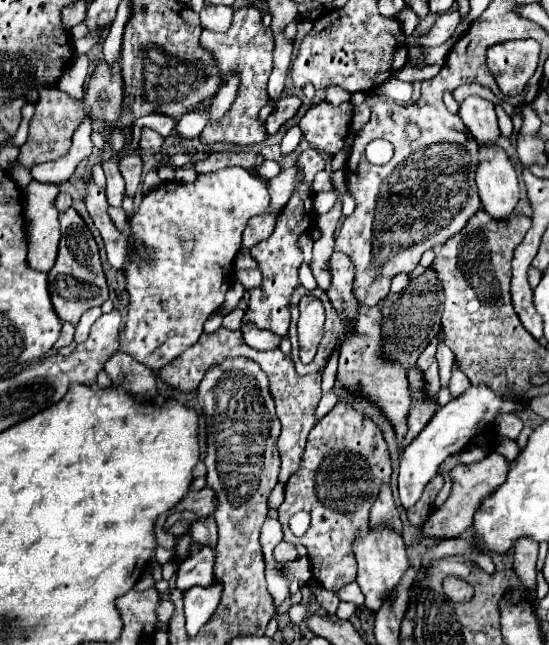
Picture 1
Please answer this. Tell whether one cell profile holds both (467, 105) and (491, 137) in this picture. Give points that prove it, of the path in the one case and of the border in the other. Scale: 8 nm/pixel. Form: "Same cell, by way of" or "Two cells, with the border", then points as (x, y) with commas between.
Same cell, by way of (480, 132)

